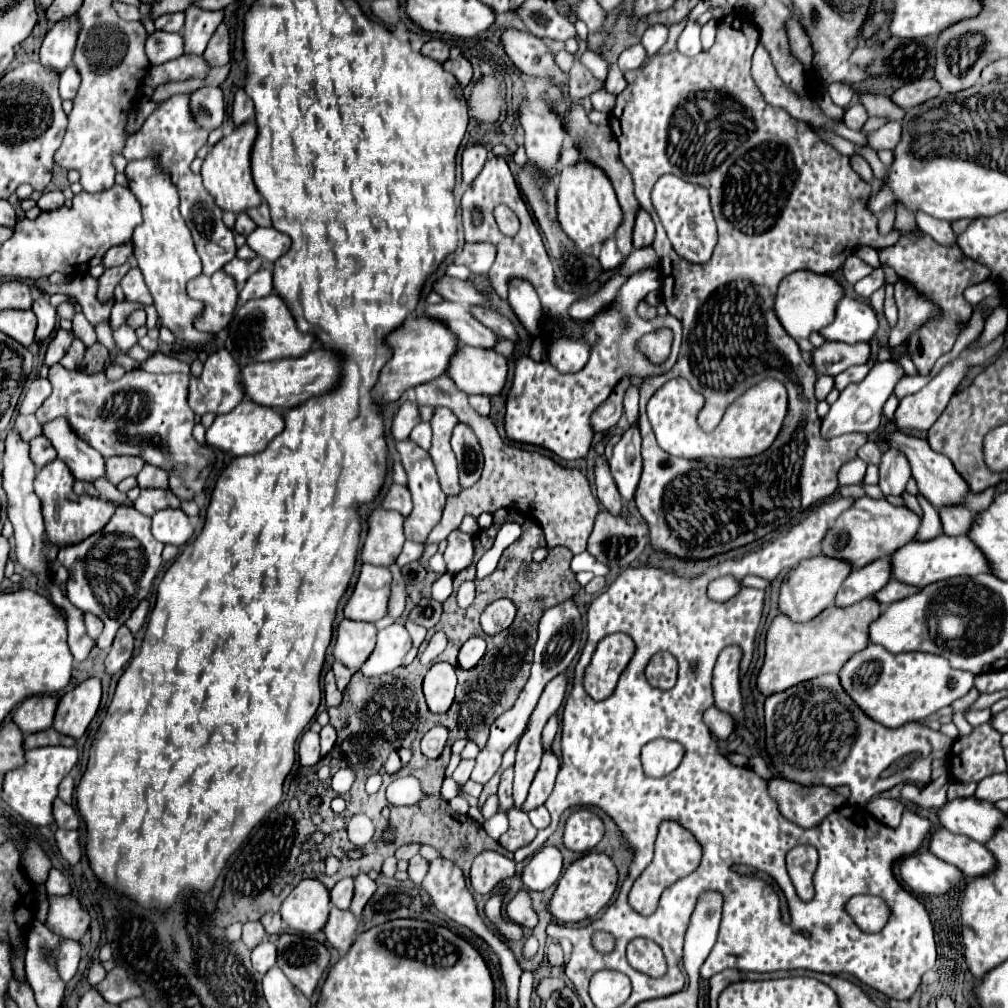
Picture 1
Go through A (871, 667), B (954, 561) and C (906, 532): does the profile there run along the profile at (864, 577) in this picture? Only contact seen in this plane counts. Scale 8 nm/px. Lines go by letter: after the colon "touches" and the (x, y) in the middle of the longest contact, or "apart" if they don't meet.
A: apart
B: touches (890, 567)
C: touches (870, 562)

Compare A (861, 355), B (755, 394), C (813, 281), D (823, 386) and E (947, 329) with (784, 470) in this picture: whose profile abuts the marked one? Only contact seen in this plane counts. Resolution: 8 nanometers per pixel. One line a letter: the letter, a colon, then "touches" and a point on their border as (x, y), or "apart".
A: touches (814, 370)
B: touches (783, 419)
C: touches (775, 295)
D: touches (813, 390)
E: touches (890, 245)

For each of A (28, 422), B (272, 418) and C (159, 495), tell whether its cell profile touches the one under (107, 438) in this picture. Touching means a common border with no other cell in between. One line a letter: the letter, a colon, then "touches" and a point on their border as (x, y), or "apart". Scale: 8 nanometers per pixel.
A: touches (37, 418)
B: touches (211, 448)
C: touches (175, 493)

